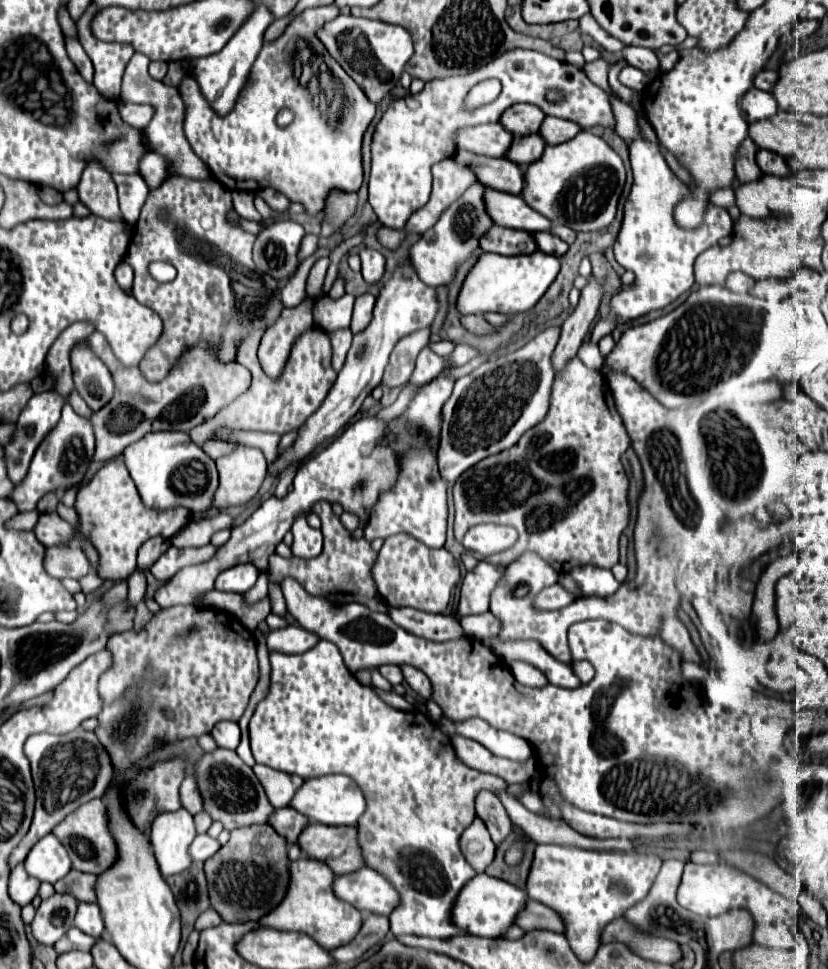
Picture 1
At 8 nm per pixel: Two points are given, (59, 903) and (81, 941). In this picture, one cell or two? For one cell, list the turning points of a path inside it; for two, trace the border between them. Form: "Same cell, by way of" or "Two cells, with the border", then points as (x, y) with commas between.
Two cells, with the border (53, 945), (56, 945), (58, 943), (58, 940), (61, 940), (62, 936), (65, 936), (66, 932), (69, 932), (70, 928), (73, 927)

